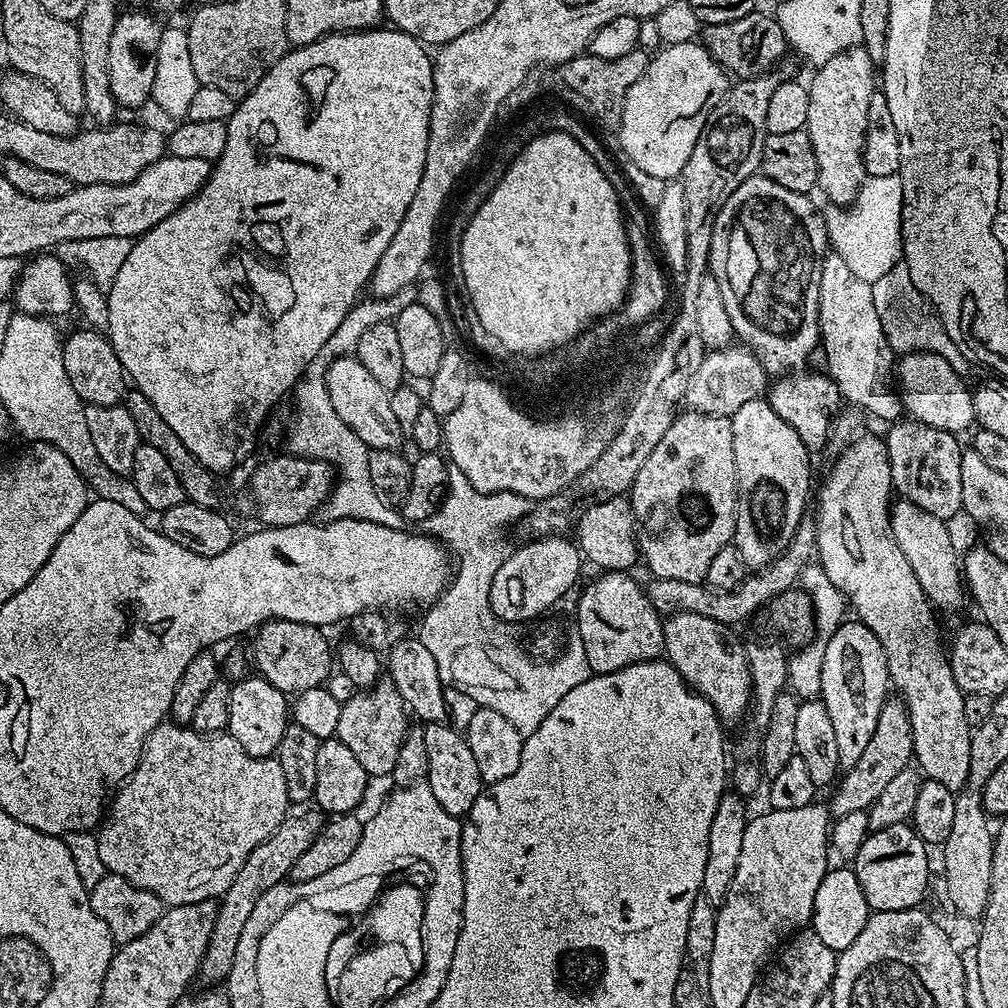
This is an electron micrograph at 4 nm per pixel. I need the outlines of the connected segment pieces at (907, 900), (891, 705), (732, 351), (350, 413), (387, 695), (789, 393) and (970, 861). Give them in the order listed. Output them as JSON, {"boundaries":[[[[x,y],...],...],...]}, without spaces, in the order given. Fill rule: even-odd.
{"boundaries":[[[[905,822],[886,826],[886,830],[869,831],[866,842],[862,842],[862,850],[858,850],[854,861],[854,871],[862,886],[862,894],[866,894],[866,902],[872,912],[893,912],[907,908],[919,908],[925,902],[924,891],[928,888],[928,852],[929,845],[916,833],[911,823]]],[[[899,698],[889,699],[882,706],[882,714],[878,714],[878,726],[874,726],[874,735],[870,737],[870,743],[866,745],[862,758],[858,758],[858,762],[854,762],[854,766],[847,769],[835,785],[836,793],[832,796],[832,804],[830,803],[831,815],[837,817],[854,814],[854,810],[871,809],[878,794],[882,794],[885,786],[903,768],[909,767],[912,759],[912,731],[908,708]]],[[[729,346],[709,351],[698,367],[698,372],[690,378],[683,403],[691,411],[718,414],[731,418],[745,402],[761,399],[770,384],[769,373],[758,362],[754,353],[743,346]]],[[[355,355],[338,357],[328,368],[324,375],[326,390],[330,390],[330,402],[334,406],[334,414],[362,438],[362,442],[370,450],[390,450],[397,451],[401,447],[400,443],[405,443],[406,429],[394,418],[394,406],[390,406],[390,394],[382,386],[378,386],[378,381],[358,362]]],[[[384,678],[373,688],[357,691],[355,696],[351,696],[340,706],[335,739],[342,741],[351,750],[370,778],[388,778],[394,770],[394,761],[398,759],[398,750],[409,727],[410,716],[404,707],[404,699],[398,694],[392,681]]],[[[792,372],[781,380],[773,379],[766,392],[768,404],[802,438],[809,450],[824,448],[832,422],[842,408],[842,397],[838,386],[827,374],[820,372]],[[841,404],[841,405],[840,405]]],[[[965,786],[956,793],[954,802],[954,823],[950,826],[950,838],[942,845],[944,852],[944,888],[948,891],[948,900],[964,916],[983,917],[988,905],[990,882],[992,881],[992,841],[994,828],[990,817],[984,811],[984,790],[974,790],[974,786]]]]}

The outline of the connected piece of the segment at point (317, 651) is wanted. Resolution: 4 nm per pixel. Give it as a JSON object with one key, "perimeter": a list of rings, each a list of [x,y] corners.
{"perimeter":[[[268,620],[261,624],[251,637],[250,660],[255,671],[285,694],[299,694],[321,687],[334,671],[334,648],[320,632],[323,631],[315,624],[289,620]]]}

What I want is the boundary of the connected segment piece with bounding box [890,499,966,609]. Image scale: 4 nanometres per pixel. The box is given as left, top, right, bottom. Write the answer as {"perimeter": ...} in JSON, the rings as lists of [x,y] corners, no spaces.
{"perimeter":[[[897,499],[891,509],[892,533],[902,554],[906,554],[906,562],[910,562],[910,570],[918,578],[918,586],[926,594],[926,598],[937,609],[960,608],[966,600],[966,585],[962,571],[962,556],[956,553],[956,544],[948,533],[949,525],[943,520],[934,518],[934,514],[926,514],[922,506],[914,506],[914,502]]]}

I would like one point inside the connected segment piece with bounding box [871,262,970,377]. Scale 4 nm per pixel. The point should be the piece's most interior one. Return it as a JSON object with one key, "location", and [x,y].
{"location":[910,323]}

